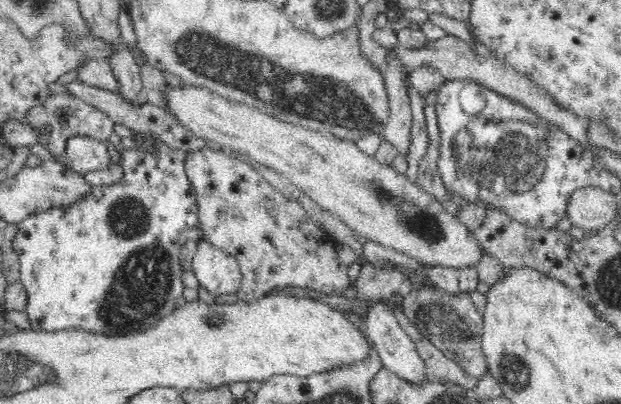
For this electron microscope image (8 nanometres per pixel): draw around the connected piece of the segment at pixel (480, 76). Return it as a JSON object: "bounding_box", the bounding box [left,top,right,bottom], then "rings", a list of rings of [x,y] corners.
{"bounding_box":[391,34,590,147],"rings":[[[446,34],[444,38],[430,42],[423,49],[410,49],[399,45],[391,49],[397,49],[398,57],[400,57],[404,69],[410,74],[418,67],[433,66],[443,71],[446,80],[473,80],[474,83],[480,83],[482,87],[492,88],[498,94],[523,104],[533,112],[534,116],[545,118],[552,125],[562,129],[569,137],[576,139],[583,147],[588,146],[590,120],[580,119],[570,111],[556,105],[556,103],[552,102],[552,97],[548,95],[548,91],[536,86],[536,83],[518,73],[514,68],[510,68],[508,64],[502,64],[490,55],[476,56],[470,45],[460,38]]]}

